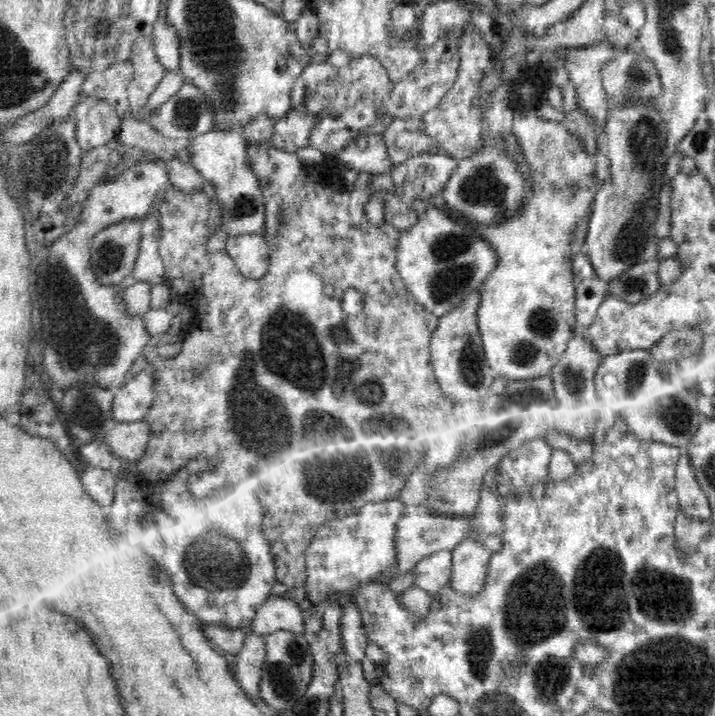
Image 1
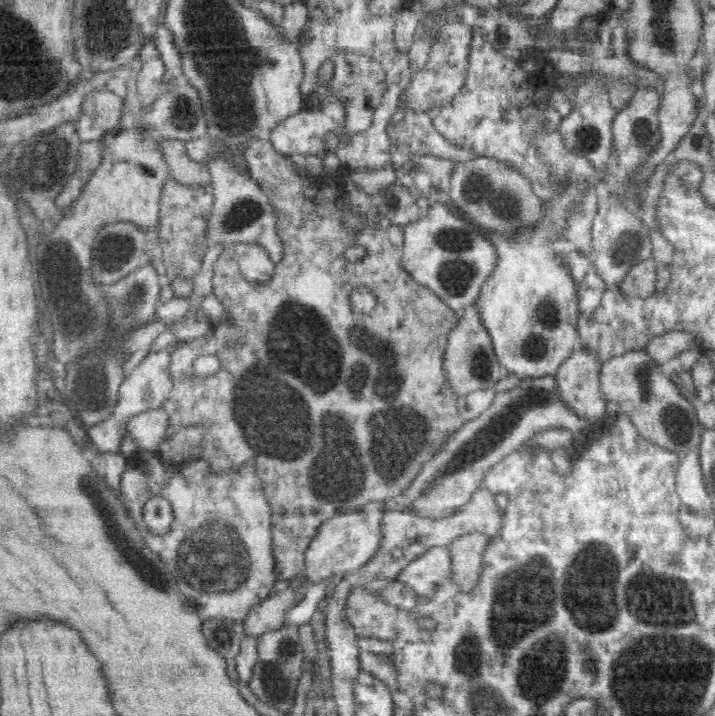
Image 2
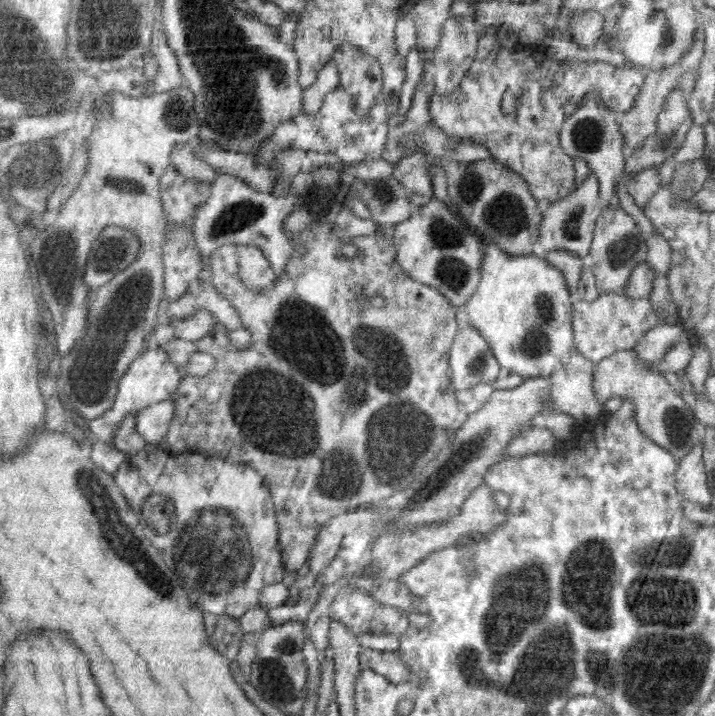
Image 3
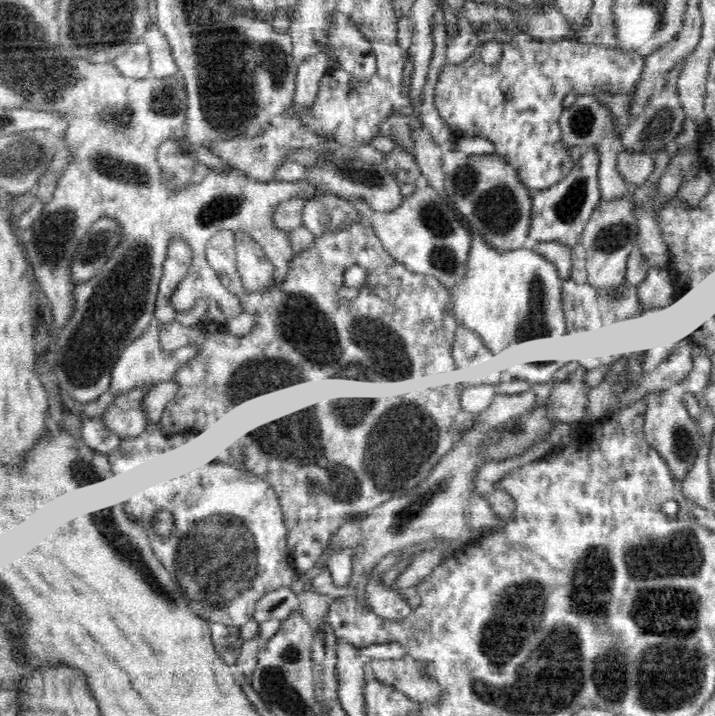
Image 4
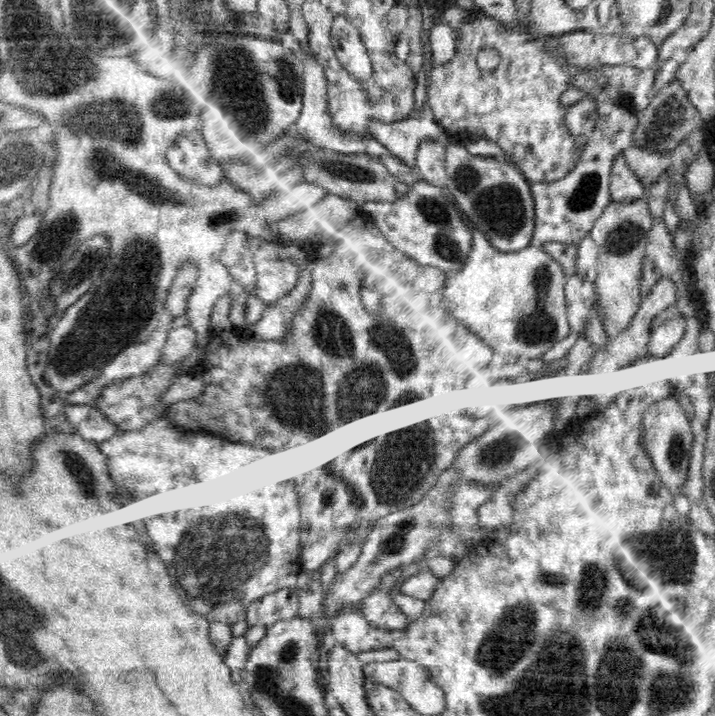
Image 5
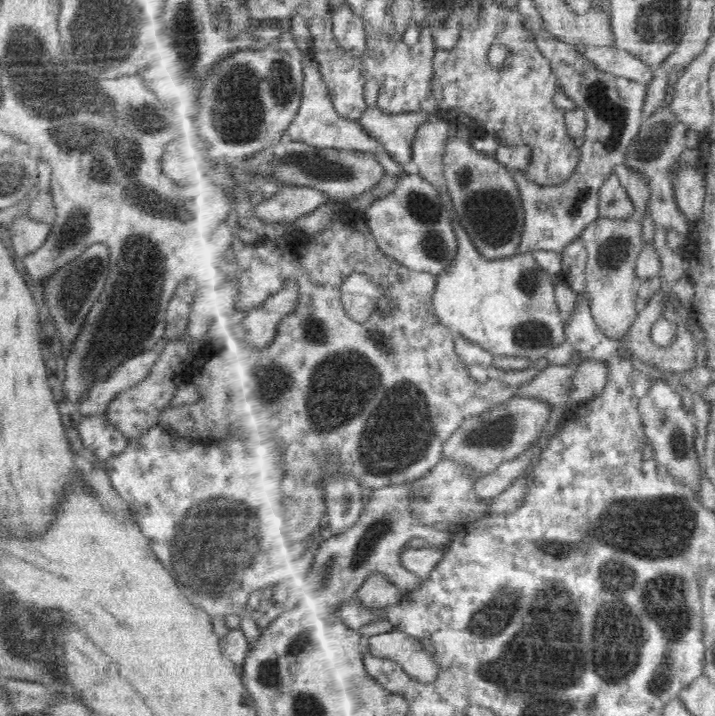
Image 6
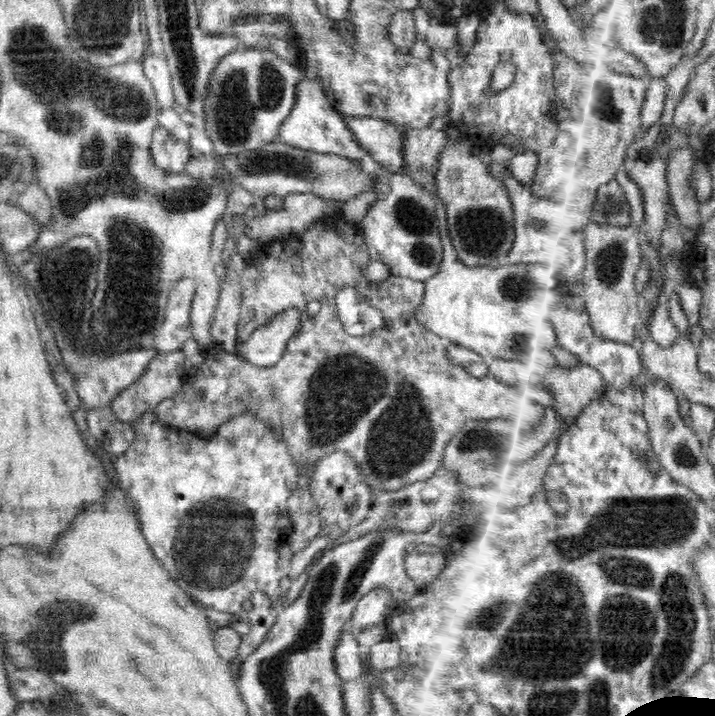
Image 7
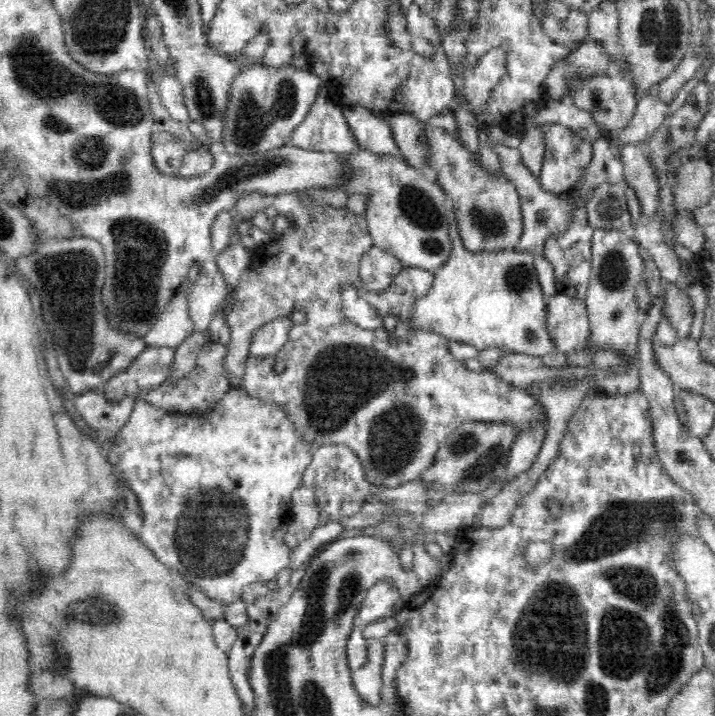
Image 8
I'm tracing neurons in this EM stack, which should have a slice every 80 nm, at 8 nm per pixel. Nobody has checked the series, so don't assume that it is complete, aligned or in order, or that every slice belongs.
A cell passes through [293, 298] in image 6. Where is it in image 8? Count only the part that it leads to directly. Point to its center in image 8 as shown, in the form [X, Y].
[270, 339]

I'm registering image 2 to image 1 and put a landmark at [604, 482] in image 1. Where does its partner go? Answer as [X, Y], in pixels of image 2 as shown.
[606, 488]

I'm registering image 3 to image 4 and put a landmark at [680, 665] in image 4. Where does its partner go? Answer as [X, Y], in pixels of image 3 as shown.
[677, 656]

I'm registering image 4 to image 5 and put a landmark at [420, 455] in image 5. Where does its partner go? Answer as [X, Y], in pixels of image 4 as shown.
[420, 440]

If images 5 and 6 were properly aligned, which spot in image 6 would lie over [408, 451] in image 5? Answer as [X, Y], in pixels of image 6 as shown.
[403, 426]

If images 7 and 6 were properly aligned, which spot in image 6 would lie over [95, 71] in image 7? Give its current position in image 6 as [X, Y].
[95, 82]

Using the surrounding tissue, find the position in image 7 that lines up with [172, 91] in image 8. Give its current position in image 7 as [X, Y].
[166, 83]

